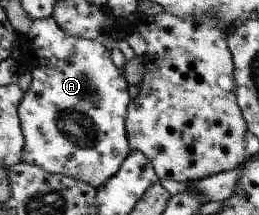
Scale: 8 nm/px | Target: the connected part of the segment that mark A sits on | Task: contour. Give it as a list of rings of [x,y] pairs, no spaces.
[[[51,16],[32,20],[25,40],[32,59],[35,59],[35,67],[30,71],[28,90],[16,109],[24,141],[20,161],[50,174],[81,180],[97,189],[117,173],[131,150],[124,130],[125,112],[130,103],[126,90],[128,83],[112,62],[110,51],[99,41],[67,35]]]

